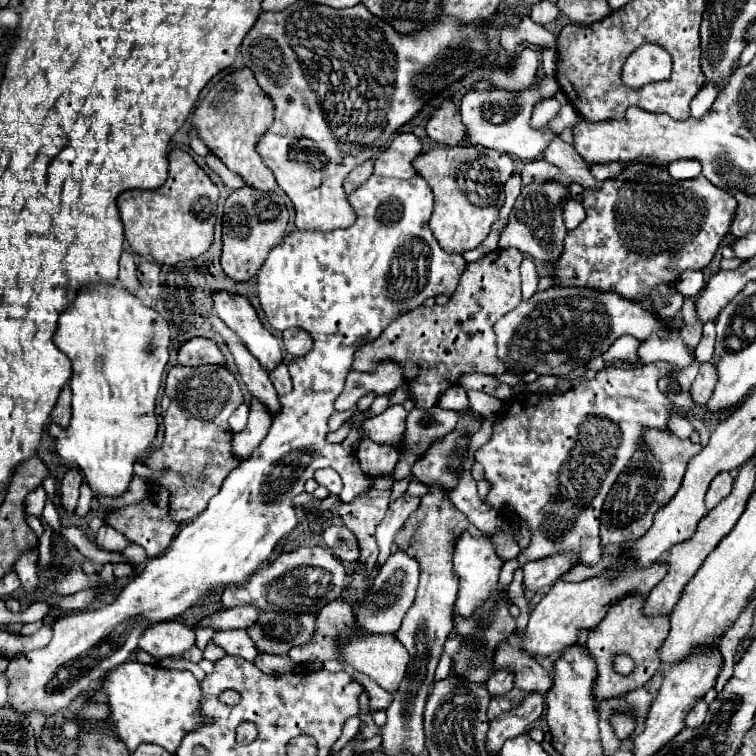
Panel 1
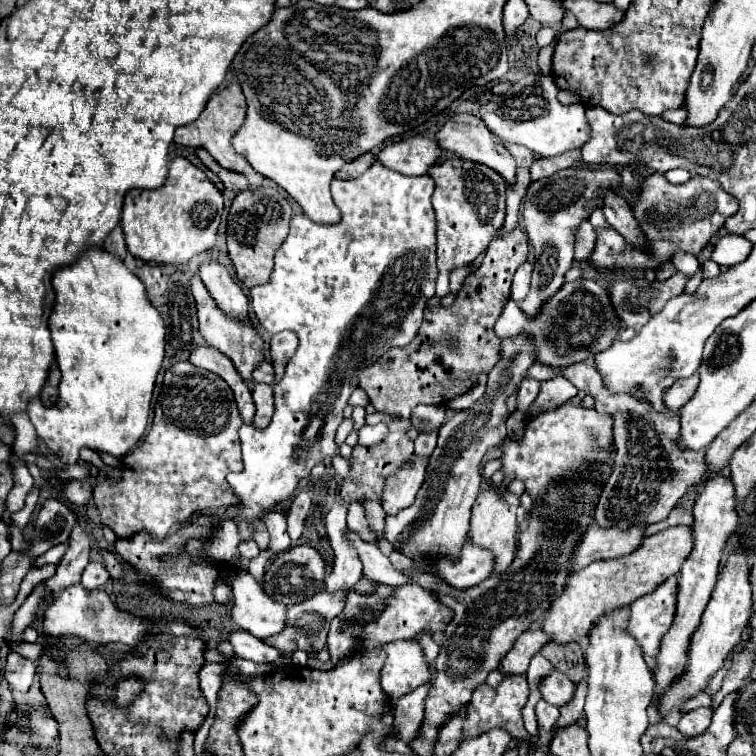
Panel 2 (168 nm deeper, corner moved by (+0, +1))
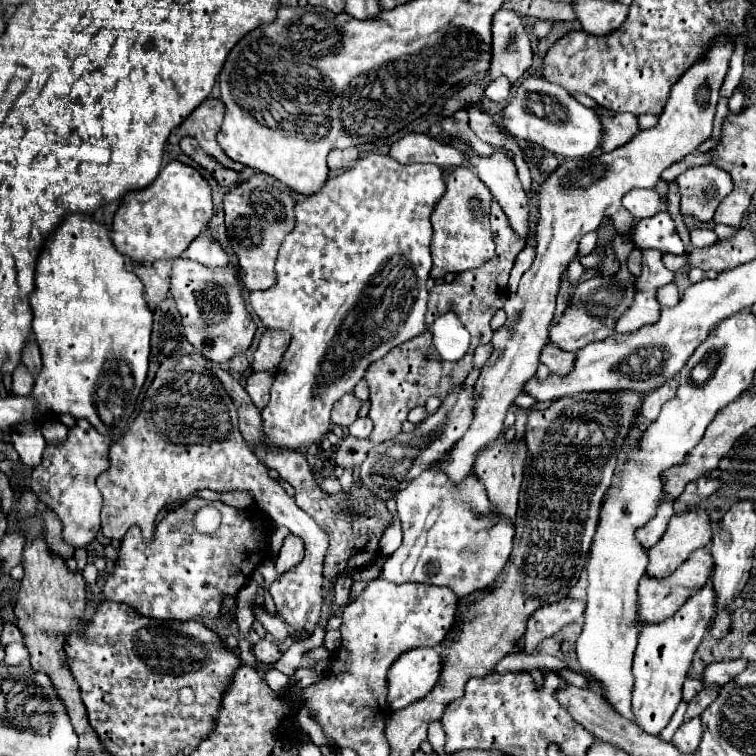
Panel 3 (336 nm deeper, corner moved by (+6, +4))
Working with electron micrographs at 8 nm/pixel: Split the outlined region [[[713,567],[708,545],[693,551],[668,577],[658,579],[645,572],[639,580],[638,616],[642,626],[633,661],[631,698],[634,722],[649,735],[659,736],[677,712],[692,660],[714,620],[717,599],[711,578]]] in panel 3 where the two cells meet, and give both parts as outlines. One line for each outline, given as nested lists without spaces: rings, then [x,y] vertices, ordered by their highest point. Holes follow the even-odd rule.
[[[710,546],[702,547],[693,551],[692,556],[689,556],[685,562],[678,566],[673,573],[664,579],[651,577],[646,572],[641,576],[638,583],[638,616],[640,624],[644,623],[660,623],[674,615],[675,611],[686,600],[698,591],[698,588],[705,587],[707,581],[712,576],[714,560],[710,551]]]
[[[709,578],[705,587],[698,588],[674,615],[660,623],[644,623],[641,626],[633,661],[634,688],[632,711],[634,722],[649,735],[659,736],[667,728],[681,703],[681,689],[698,646],[714,620],[717,606],[716,594]]]

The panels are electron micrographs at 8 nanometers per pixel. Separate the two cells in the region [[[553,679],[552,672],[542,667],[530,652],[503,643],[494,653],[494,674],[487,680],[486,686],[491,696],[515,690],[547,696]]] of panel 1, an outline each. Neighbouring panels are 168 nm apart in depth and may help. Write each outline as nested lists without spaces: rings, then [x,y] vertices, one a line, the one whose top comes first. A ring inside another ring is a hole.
[[[503,643],[494,653],[494,671],[509,668],[514,673],[514,688],[521,693],[539,693],[547,696],[553,685],[552,672],[542,667],[530,652],[521,647]]]
[[[509,668],[498,669],[487,680],[487,689],[491,696],[505,695],[509,692],[515,691],[514,688],[514,673]]]

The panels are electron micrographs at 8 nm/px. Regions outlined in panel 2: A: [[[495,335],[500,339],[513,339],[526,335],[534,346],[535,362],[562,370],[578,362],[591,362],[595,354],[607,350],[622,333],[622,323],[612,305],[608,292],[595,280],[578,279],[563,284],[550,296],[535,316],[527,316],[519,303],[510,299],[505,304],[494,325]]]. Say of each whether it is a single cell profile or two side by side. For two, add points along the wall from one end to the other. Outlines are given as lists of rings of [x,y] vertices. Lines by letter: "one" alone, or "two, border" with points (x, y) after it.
A: one

